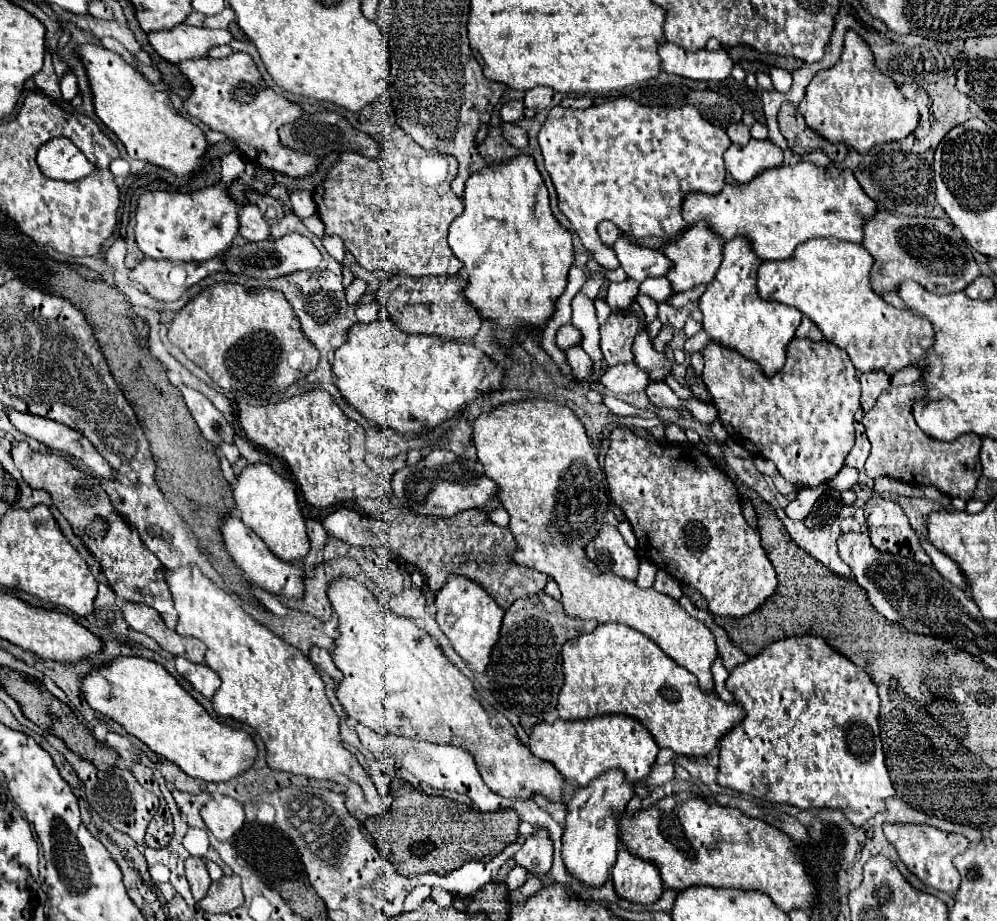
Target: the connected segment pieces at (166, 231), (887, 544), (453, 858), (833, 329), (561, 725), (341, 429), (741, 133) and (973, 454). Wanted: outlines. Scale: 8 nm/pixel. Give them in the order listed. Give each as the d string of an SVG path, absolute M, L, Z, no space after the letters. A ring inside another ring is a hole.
M237 152L223 156L221 182L195 190L191 194L181 192L146 192L140 196L135 211L135 238L139 250L153 260L179 260L179 262L201 262L211 260L231 248L239 222L239 206L227 196L227 184L231 184L237 174L245 172L245 162Z
M875 496L865 506L865 518L875 548L931 564L931 558L919 546L917 534L897 502Z
M395 782L391 786L393 804L383 816L373 816L363 822L367 834L373 836L377 850L395 864L403 876L435 872L445 876L467 860L487 862L497 856L507 844L517 840L519 816L515 810L505 808L499 812L481 812L479 808L459 804L449 798L429 796L409 782Z
M815 238L797 246L793 256L787 260L763 262L759 266L757 292L763 300L777 300L801 310L807 318L811 318L819 326L827 342L837 344L841 350L849 354L859 372L883 370L887 374L895 374L897 370L909 364L917 364L927 356L931 344L935 342L935 332L927 318L917 316L913 312L897 310L873 292L871 288L873 264L875 264L873 256L861 244L841 242L835 238Z
M605 714L605 716L597 716L597 718L587 718L587 720L557 718L555 722L539 722L531 732L529 746L537 758L551 762L567 780L573 780L577 786L587 786L591 780L599 778L601 774L605 774L613 768L621 770L629 782L639 782L649 776L651 766L655 764L655 756L659 752L659 746L653 740L651 732L639 720L625 716L625 714Z
M311 390L279 404L251 406L239 402L239 426L245 436L283 458L305 500L315 508L329 508L355 498L383 498L385 480L365 464L365 432L347 418L325 390Z
M731 124L731 126L727 128L727 136L729 136L729 140L731 140L733 144L737 144L737 146L747 144L749 138L751 138L749 128L747 128L745 124Z
M915 382L909 386L893 386L887 392L879 394L875 406L861 420L871 442L871 454L865 462L865 472L869 478L889 476L907 484L929 484L939 488L947 496L959 496L963 500L969 500L981 476L981 438L969 432L953 442L931 440L915 424L913 418L913 404L915 400L923 400L925 394L927 388L923 382Z

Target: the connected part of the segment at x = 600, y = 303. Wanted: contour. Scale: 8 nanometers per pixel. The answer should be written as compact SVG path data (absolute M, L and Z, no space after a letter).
M596 298L593 300L593 303L596 309L596 316L599 324L605 323L612 312L611 308L603 299Z

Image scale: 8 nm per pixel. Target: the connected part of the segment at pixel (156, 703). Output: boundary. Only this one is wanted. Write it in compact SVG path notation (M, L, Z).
M121 656L111 666L93 670L83 682L81 690L89 702L89 706L103 716L115 720L125 728L127 734L139 738L143 744L147 744L155 754L175 762L187 776L199 778L205 782L225 782L231 780L249 768L253 768L257 760L257 744L251 734L245 730L231 728L207 714L207 710L157 662L147 658L135 658L135 656Z

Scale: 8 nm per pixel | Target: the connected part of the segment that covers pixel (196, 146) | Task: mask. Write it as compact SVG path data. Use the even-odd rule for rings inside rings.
M81 44L77 56L89 78L95 114L125 144L131 158L163 166L177 176L185 176L199 166L199 158L209 146L205 134L199 126L177 114L165 92L155 90L143 74L129 66L119 54L103 46Z

